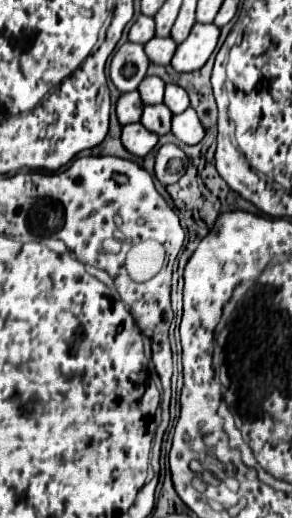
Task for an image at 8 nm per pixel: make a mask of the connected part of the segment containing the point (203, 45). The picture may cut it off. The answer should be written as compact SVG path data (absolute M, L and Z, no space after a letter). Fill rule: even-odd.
M197 23L191 31L191 35L177 47L171 65L181 71L181 73L189 73L189 71L197 71L201 69L207 59L211 57L211 53L217 47L217 39L219 39L219 27L215 25L203 25Z

